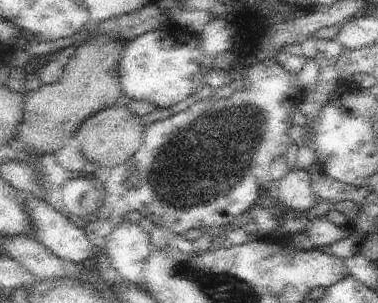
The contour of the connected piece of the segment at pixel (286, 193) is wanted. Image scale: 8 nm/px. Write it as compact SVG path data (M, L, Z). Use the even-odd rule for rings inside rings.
M291 164L289 173L279 180L278 198L287 207L307 212L320 200L313 193L310 175L307 169Z

